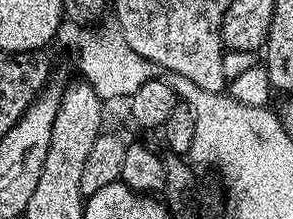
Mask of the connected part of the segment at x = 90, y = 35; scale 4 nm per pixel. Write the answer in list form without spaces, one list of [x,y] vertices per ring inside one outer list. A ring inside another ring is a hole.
[[[60,25],[58,41],[61,40],[65,45],[75,49],[75,58],[79,61],[80,72],[83,73],[80,74],[82,81],[87,82],[104,103],[111,104],[114,98],[130,99],[135,87],[160,77],[160,66],[145,60],[145,56],[137,56],[137,52],[129,48],[129,44],[114,25],[107,26],[104,30],[95,30],[99,28],[74,30],[67,25]]]

